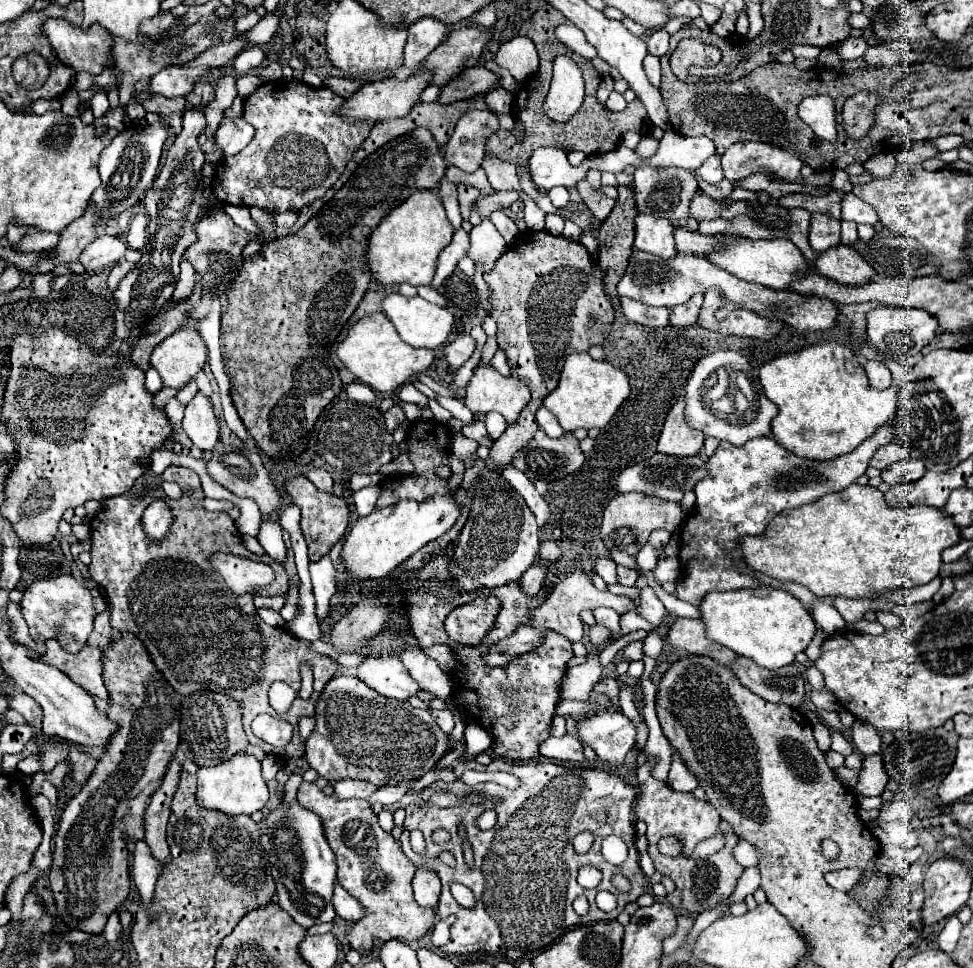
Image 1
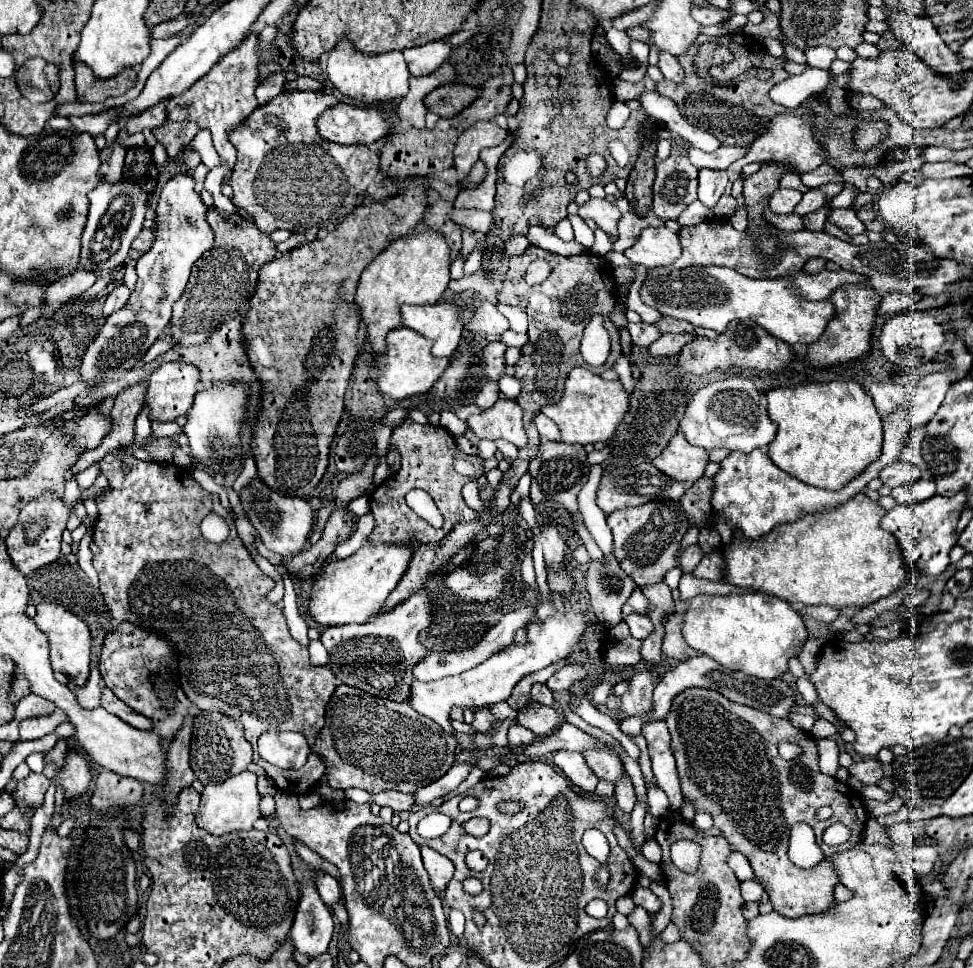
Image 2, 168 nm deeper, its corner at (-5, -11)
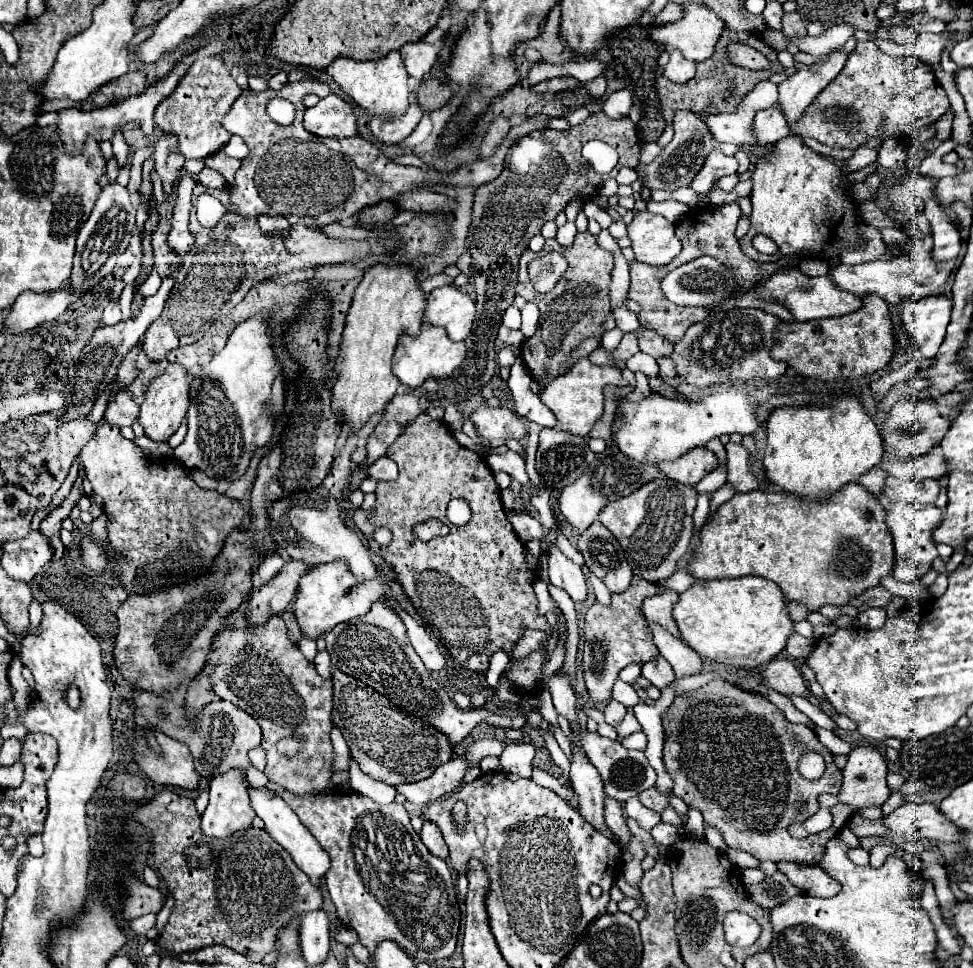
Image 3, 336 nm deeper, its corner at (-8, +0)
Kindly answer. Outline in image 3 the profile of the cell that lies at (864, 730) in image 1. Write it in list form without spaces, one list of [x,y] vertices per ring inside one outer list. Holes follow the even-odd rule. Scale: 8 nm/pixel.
[[[854,748],[848,754],[848,762],[842,770],[844,784],[838,794],[840,802],[854,804],[856,810],[866,808],[870,804],[882,806],[890,796],[890,788],[886,784],[886,760],[874,748]]]

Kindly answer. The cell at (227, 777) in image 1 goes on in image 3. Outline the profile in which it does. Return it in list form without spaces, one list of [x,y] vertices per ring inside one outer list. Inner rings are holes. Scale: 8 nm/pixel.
[[[234,768],[226,774],[220,774],[210,780],[210,802],[202,814],[202,826],[200,826],[206,836],[224,838],[224,836],[234,834],[238,830],[246,830],[252,824],[256,812],[250,806],[248,788],[250,788],[250,784],[248,784],[242,768]]]

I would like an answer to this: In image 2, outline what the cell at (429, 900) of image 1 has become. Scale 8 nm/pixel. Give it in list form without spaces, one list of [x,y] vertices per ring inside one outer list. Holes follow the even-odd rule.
[[[423,847],[421,857],[423,857],[423,865],[431,877],[431,885],[435,887],[435,891],[443,893],[453,875],[453,863],[445,855],[439,855],[431,847]]]

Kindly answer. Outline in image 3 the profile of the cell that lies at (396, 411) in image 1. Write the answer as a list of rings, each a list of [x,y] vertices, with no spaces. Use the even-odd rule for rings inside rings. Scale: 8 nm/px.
[[[382,456],[368,468],[368,476],[376,478],[376,480],[394,480],[398,476],[396,462],[388,456]]]

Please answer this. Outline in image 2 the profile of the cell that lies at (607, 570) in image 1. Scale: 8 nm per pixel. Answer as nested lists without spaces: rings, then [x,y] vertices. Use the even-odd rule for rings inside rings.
[[[543,441],[539,447],[539,455],[535,459],[531,459],[529,463],[529,473],[533,477],[533,485],[531,485],[531,501],[537,505],[541,503],[541,499],[549,499],[549,501],[557,501],[561,503],[567,513],[573,517],[573,531],[579,533],[579,537],[583,539],[589,556],[595,560],[603,561],[603,553],[592,538],[591,534],[581,519],[581,513],[577,509],[577,495],[581,491],[581,487],[587,483],[589,477],[589,463],[587,463],[587,453],[583,449],[583,445],[567,445],[563,441]]]

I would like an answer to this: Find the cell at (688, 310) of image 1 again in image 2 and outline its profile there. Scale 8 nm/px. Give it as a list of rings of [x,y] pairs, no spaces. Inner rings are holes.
[[[667,333],[667,335],[661,335],[655,343],[651,343],[649,353],[651,353],[651,357],[659,357],[659,359],[673,357],[673,355],[679,353],[679,349],[681,349],[685,343],[693,341],[695,337],[697,337],[695,333],[693,333],[693,335],[687,335],[687,333],[683,333],[683,335],[679,335],[679,333]]]

